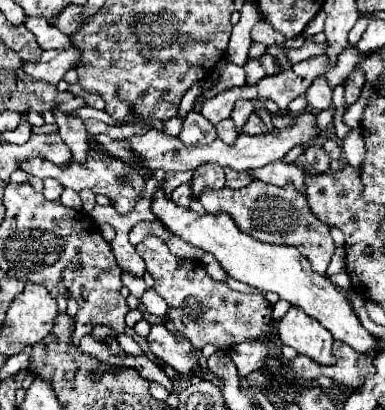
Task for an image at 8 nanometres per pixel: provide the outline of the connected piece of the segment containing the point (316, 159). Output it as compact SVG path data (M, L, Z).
M318 145L308 147L306 153L304 153L304 157L306 157L306 161L310 163L310 167L312 167L314 171L320 171L320 173L328 171L330 157L328 157L328 153L326 153L322 147L318 147Z

